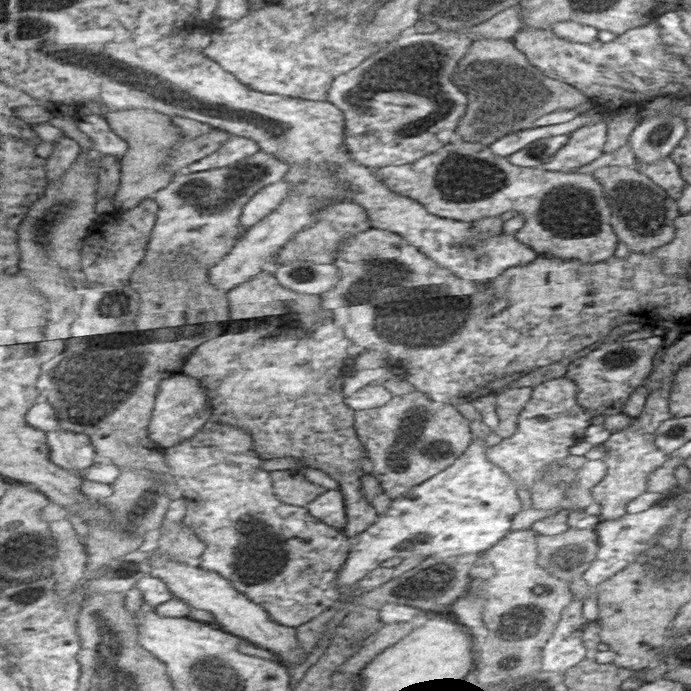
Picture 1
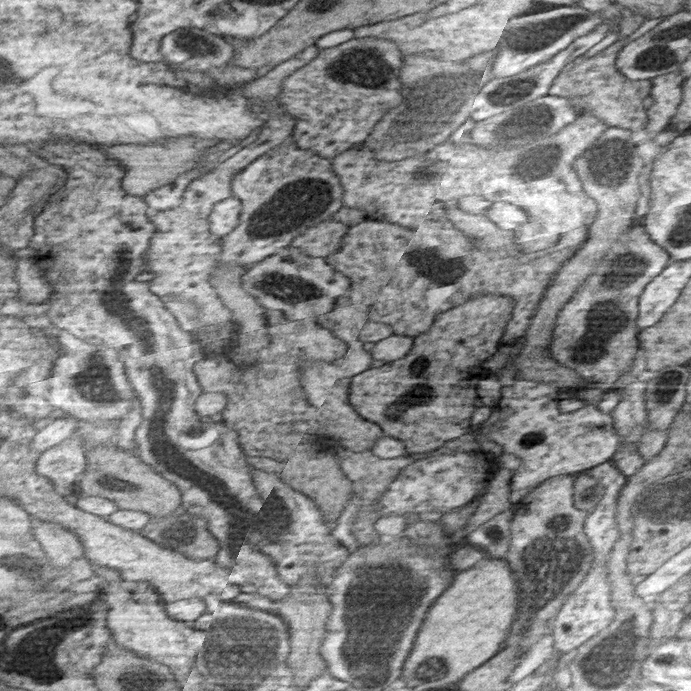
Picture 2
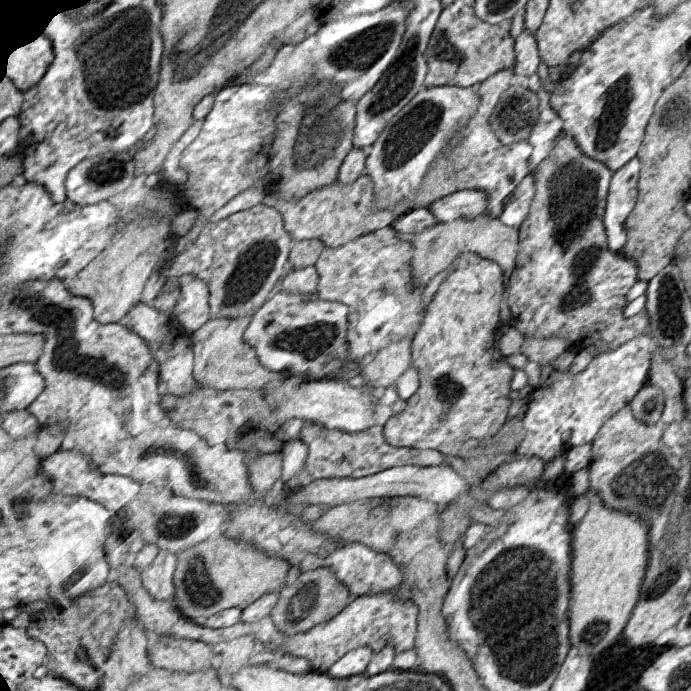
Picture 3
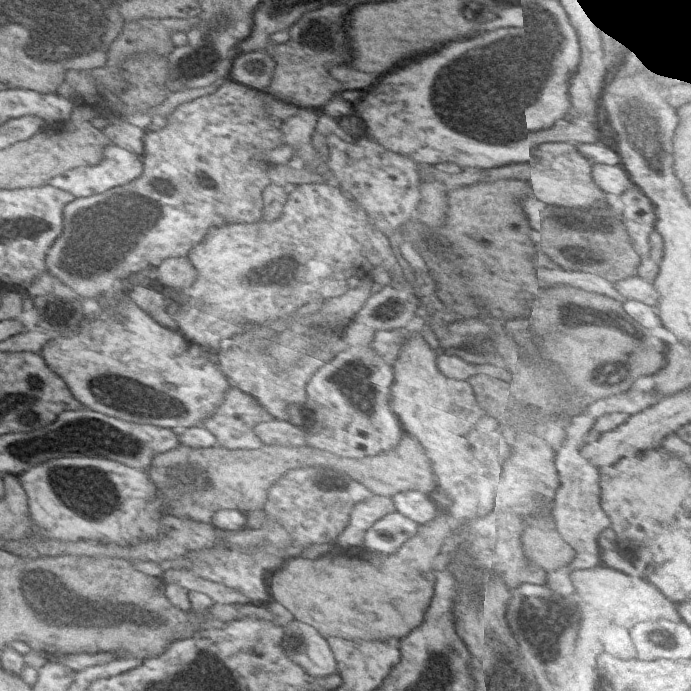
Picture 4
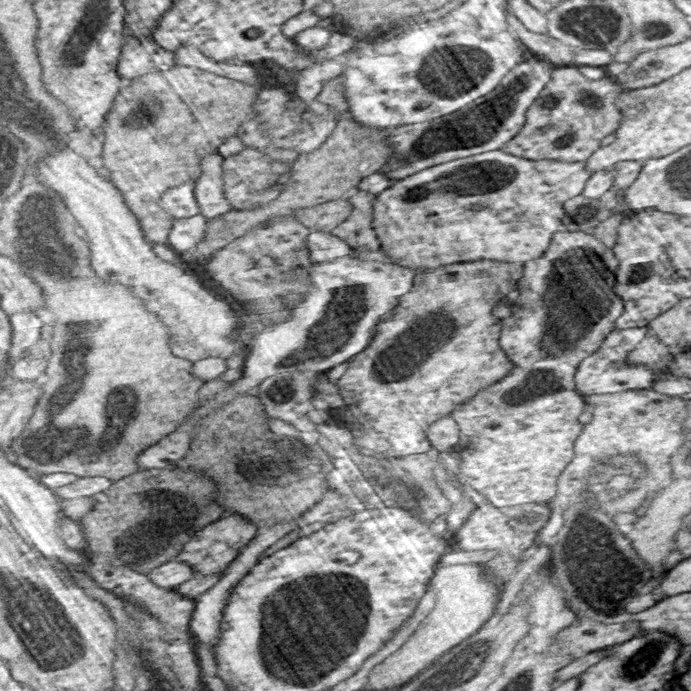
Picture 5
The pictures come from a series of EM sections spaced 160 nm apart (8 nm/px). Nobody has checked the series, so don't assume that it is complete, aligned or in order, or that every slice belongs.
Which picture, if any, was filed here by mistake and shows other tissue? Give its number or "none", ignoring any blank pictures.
none

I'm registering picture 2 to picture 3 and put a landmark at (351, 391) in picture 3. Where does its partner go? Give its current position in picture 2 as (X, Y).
(324, 363)

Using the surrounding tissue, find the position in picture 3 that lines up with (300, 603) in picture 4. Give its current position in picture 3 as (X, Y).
(149, 197)

